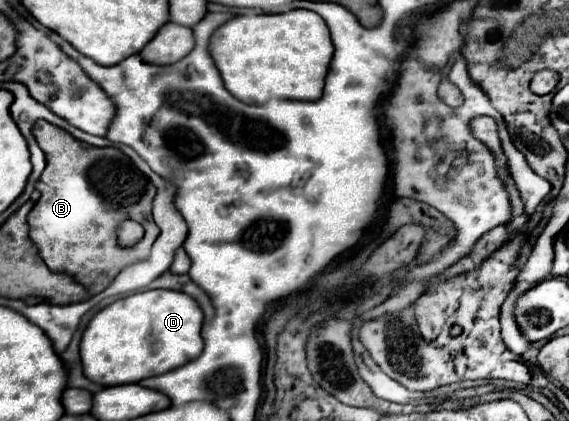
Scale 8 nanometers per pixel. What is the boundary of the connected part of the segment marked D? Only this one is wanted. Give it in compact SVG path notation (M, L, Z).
M154 289L154 291L142 291L134 293L130 297L118 299L98 311L88 327L82 333L80 341L80 359L84 375L102 387L110 385L126 385L126 383L138 383L146 377L162 375L170 369L176 369L178 365L184 365L192 359L196 359L204 349L204 339L200 335L202 331L202 309L198 303L180 291L168 291L168 289Z

